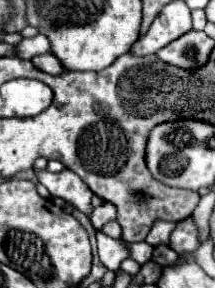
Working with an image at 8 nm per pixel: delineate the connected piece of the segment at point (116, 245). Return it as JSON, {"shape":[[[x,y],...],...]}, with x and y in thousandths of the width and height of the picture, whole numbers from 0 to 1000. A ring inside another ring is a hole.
{"shape":[[[451,799],[451,847],[460,847],[460,896],[516,944],[535,944],[563,924],[563,910],[600,896],[600,861],[581,854],[581,840],[526,833],[470,799]]]}

